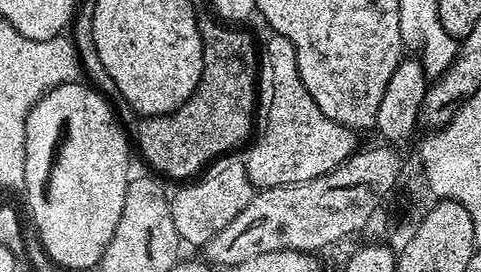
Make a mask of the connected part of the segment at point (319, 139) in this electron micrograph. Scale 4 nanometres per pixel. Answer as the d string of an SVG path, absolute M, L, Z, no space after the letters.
M276 33L268 37L270 39L265 44L262 42L259 47L255 138L248 144L249 152L244 152L243 155L247 175L257 189L302 183L326 175L328 171L333 171L340 163L344 163L359 147L358 132L351 127L345 127L339 121L331 121L331 117L327 117L327 113L323 113L323 109L315 105L315 97L307 93L307 85L303 85L299 77L299 65L291 41Z

